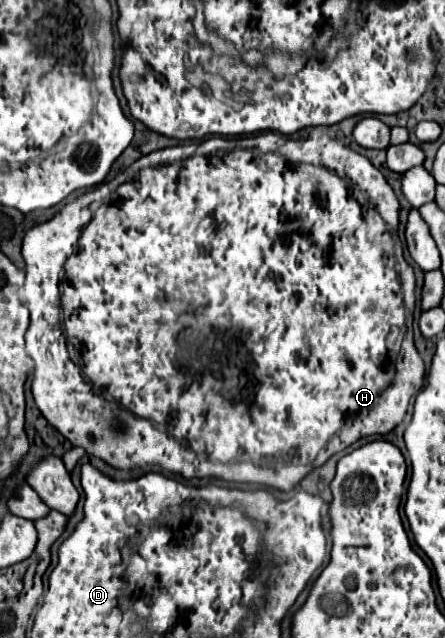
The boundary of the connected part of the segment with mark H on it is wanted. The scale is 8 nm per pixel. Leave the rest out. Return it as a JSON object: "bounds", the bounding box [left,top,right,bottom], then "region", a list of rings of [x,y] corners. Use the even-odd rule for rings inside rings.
{"bounds":[22,131,426,493],"region":[[[266,131],[258,137],[250,137],[250,141],[254,149],[242,147],[244,139],[212,137],[198,145],[176,145],[144,155],[132,167],[128,167],[124,183],[118,185],[118,177],[110,183],[102,183],[94,191],[70,201],[50,221],[32,227],[24,237],[22,255],[26,261],[26,285],[22,299],[30,311],[26,351],[36,363],[32,381],[32,395],[36,399],[36,405],[46,421],[54,429],[58,429],[74,447],[82,447],[88,455],[108,463],[118,471],[160,465],[166,471],[180,473],[188,481],[196,477],[214,477],[236,483],[258,483],[288,493],[304,475],[316,469],[312,467],[312,461],[318,457],[318,453],[320,463],[324,465],[332,455],[350,447],[364,435],[390,433],[396,425],[402,423],[412,395],[417,395],[426,384],[424,361],[414,345],[413,318],[411,314],[404,315],[404,306],[410,313],[415,307],[416,277],[412,267],[404,259],[403,244],[398,239],[400,203],[394,195],[394,189],[386,183],[384,175],[364,155],[342,145],[337,139],[293,140],[279,133]],[[228,235],[232,235],[232,251],[228,251]],[[228,263],[232,263],[232,279],[228,279]],[[240,463],[252,463],[256,471],[252,469],[252,473],[248,475],[246,465],[240,467]]]}

